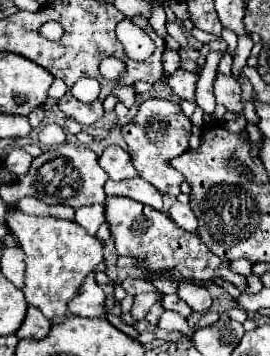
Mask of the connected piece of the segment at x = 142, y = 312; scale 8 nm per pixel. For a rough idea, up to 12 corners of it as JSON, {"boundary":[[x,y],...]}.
{"boundary":[[157,293],[135,295],[131,315],[145,319],[153,303],[161,301]]}

